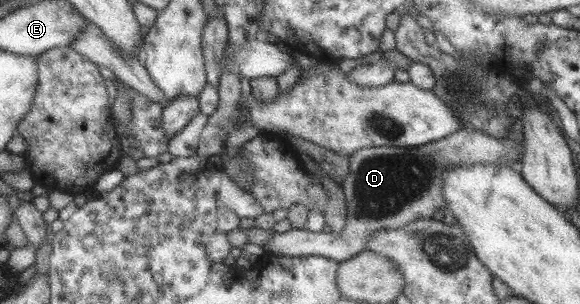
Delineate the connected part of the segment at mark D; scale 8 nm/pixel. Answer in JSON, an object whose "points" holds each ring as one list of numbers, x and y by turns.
{"points":[[519,119,506,132,508,137,496,139,476,130,455,131,438,141,418,147,377,146,359,149,349,159,349,172,339,183,345,195,346,216,340,232,313,232,291,228,271,234,263,249,273,255,305,257,319,255,342,262,365,249,369,236,375,230,399,228,417,219,429,219,435,211,444,208,442,174,455,165,507,165,518,168,523,135]]}

